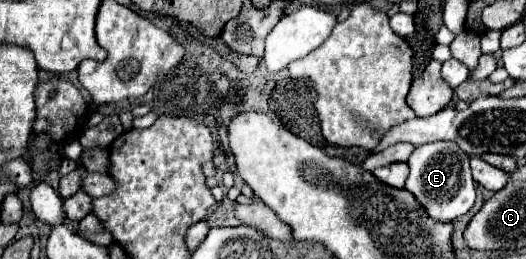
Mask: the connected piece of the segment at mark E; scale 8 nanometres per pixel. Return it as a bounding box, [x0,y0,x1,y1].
[406,142,476,222]

